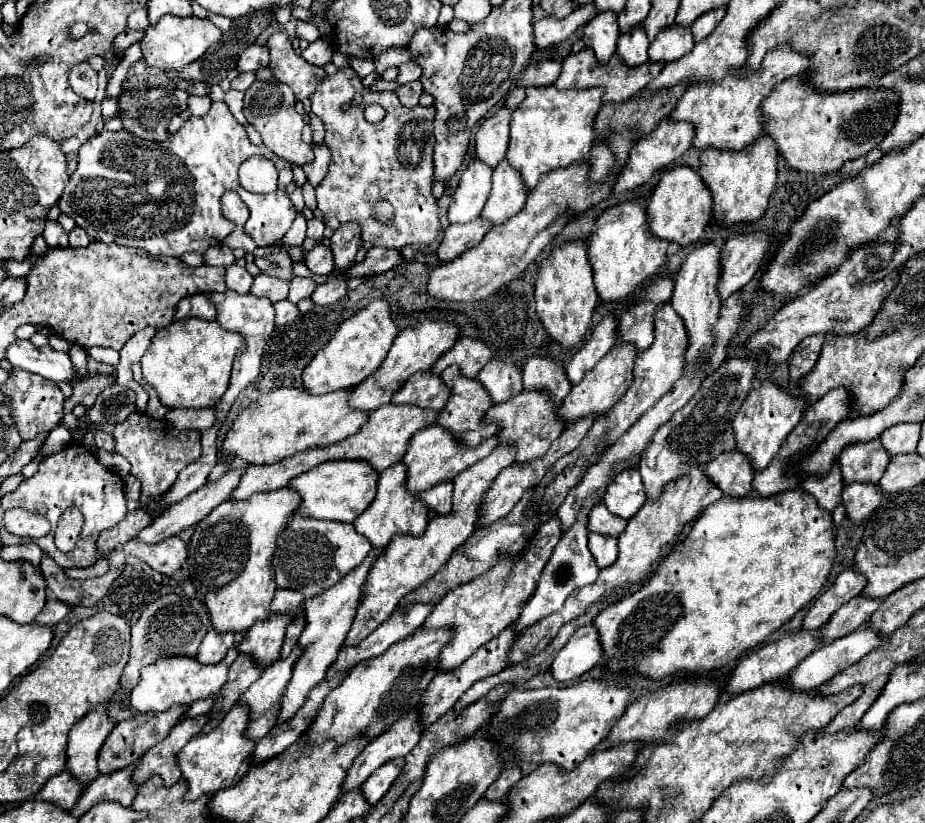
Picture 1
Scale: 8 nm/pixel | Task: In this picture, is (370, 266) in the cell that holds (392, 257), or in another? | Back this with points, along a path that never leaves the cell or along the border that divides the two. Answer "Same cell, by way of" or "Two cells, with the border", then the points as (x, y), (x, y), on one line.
Same cell, by way of (381, 265)

